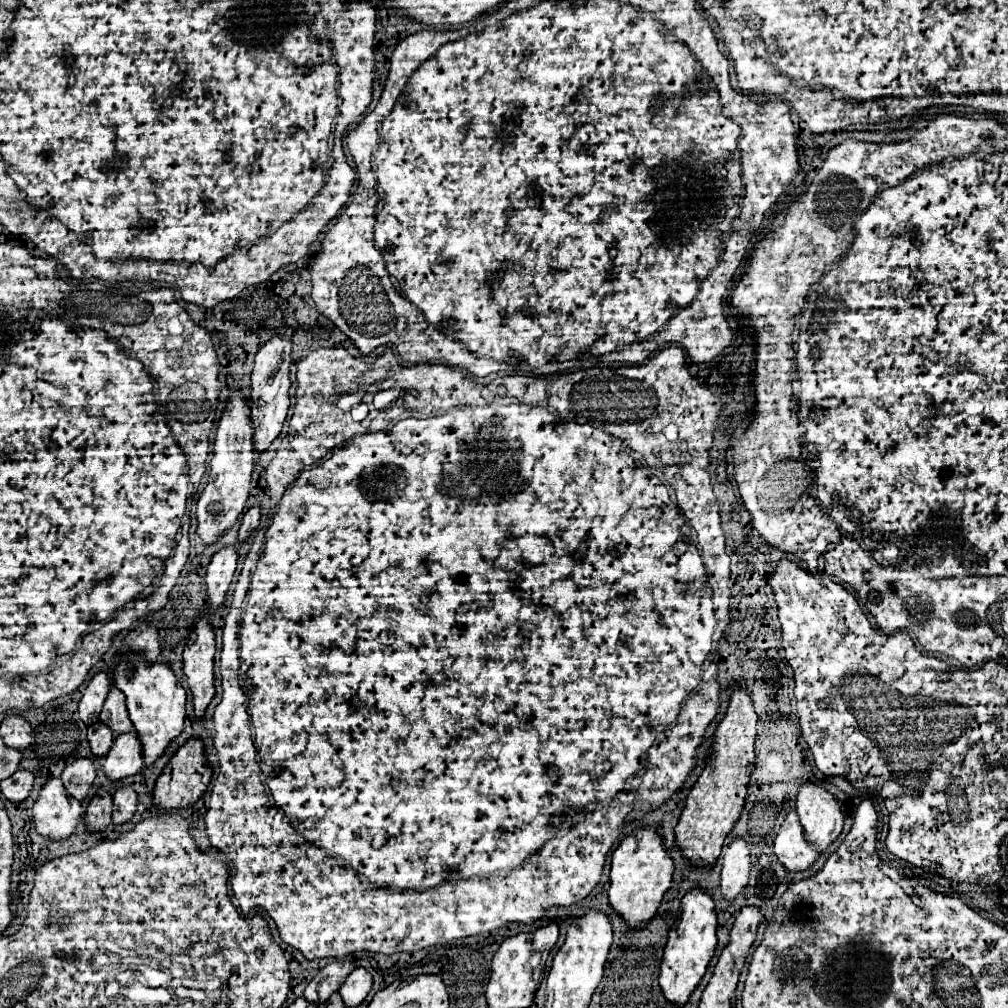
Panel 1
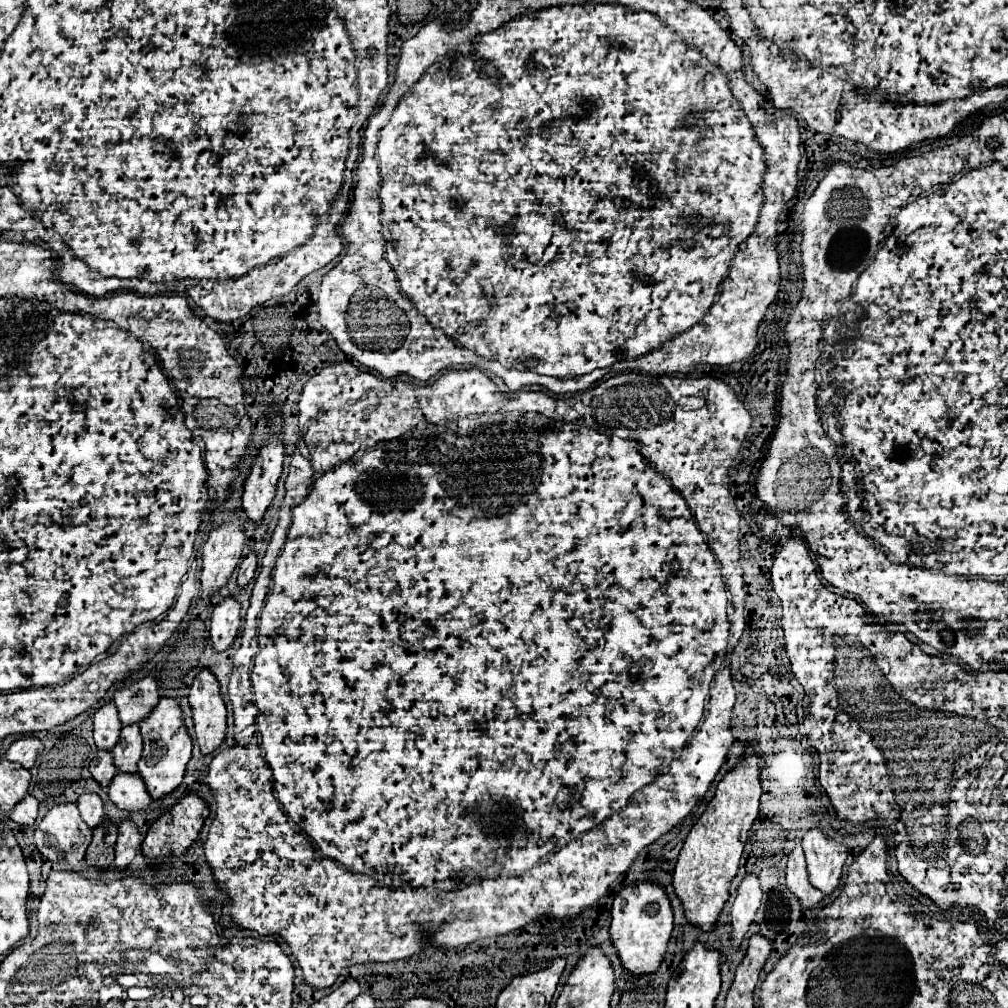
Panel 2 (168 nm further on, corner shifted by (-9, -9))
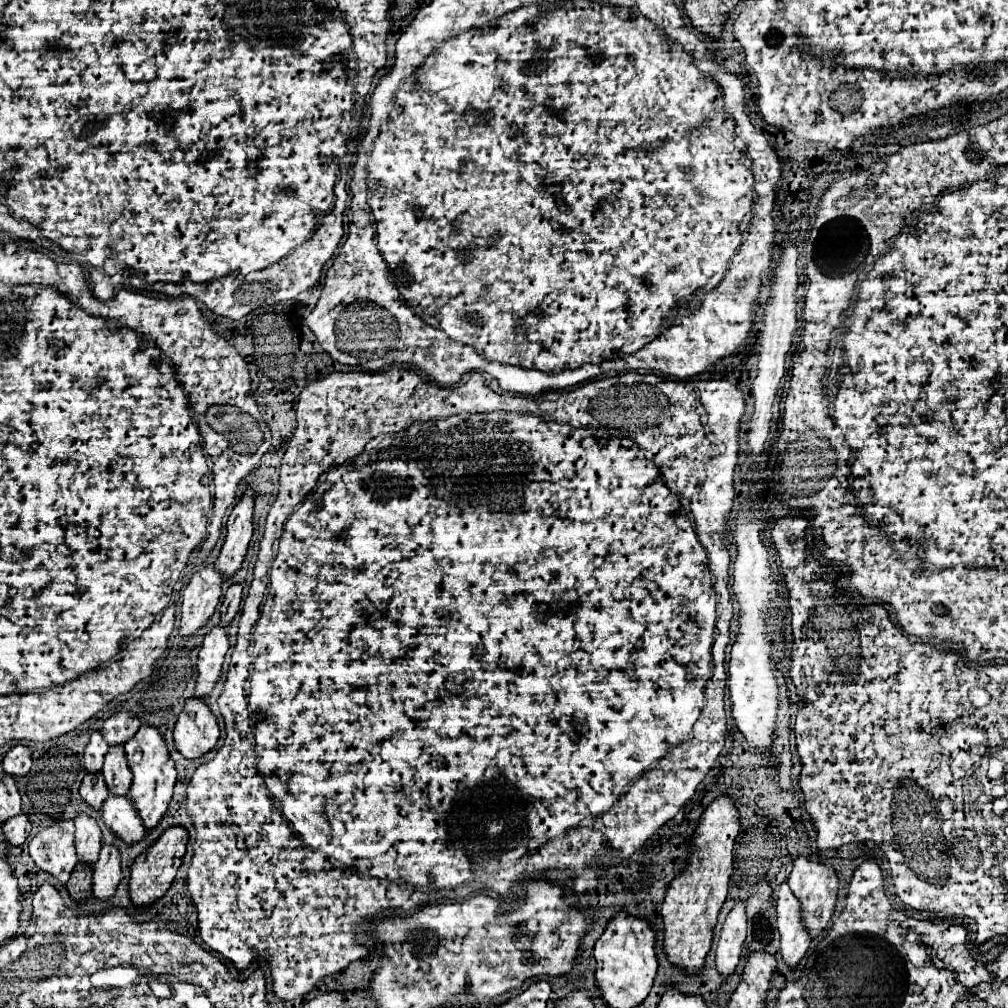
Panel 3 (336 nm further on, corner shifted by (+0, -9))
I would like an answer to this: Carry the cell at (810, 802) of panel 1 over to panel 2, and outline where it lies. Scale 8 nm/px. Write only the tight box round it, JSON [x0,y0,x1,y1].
[802,829,848,895]

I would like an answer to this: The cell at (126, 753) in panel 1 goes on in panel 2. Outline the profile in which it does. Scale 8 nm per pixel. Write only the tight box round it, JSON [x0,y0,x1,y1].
[108,773,152,813]

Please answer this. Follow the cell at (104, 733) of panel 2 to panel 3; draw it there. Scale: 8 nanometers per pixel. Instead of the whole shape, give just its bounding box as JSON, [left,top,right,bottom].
[85,731,109,773]

